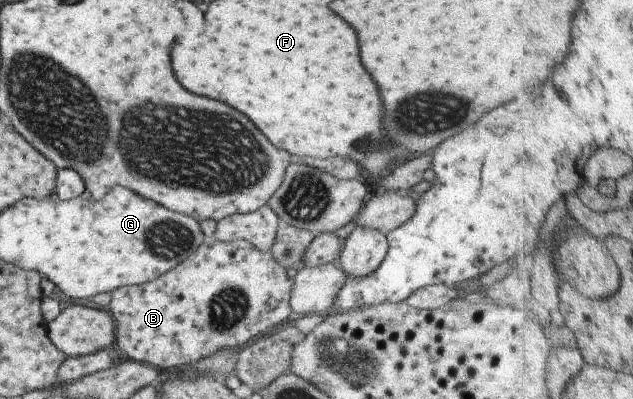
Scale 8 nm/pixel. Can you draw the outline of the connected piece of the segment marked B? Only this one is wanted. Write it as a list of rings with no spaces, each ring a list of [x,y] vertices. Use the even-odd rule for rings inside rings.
[[[204,236],[202,244],[168,272],[153,281],[118,287],[110,293],[115,344],[130,360],[149,364],[163,373],[183,368],[197,359],[204,360],[222,349],[242,348],[259,335],[289,321],[293,280],[284,269],[269,252],[259,251],[246,241],[225,243]]]

